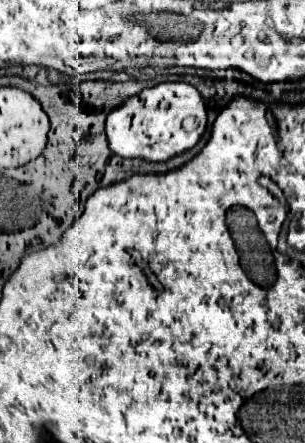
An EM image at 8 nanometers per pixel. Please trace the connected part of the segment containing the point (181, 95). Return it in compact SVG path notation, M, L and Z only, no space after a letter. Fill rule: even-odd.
M166 81L153 88L143 88L139 94L127 98L125 104L113 108L107 116L105 132L107 132L107 140L109 140L109 150L117 156L165 162L171 156L193 148L199 142L199 138L203 136L205 126L207 126L207 112L205 112L205 104L203 104L203 98L197 92L197 88L184 81Z

